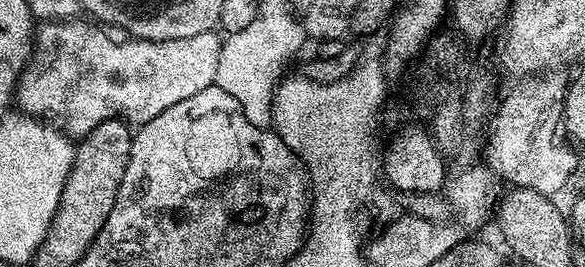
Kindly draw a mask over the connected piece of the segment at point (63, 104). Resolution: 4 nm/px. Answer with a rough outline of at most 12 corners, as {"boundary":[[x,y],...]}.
{"boundary":[[89,20],[34,29],[27,117],[71,138],[137,127],[214,84],[217,32],[112,43]]}

